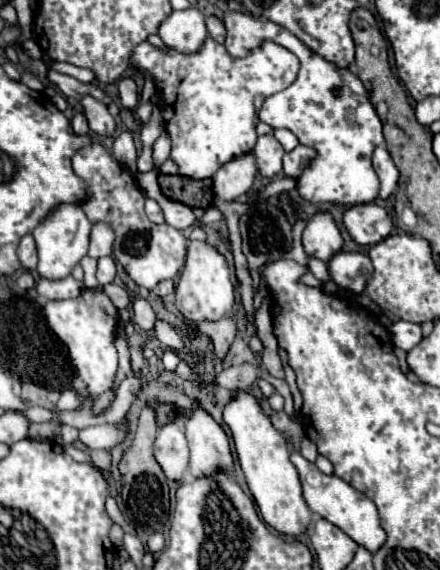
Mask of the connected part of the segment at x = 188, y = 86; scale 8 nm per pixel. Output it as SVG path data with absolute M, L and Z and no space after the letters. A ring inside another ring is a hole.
M212 38L206 40L200 52L188 56L172 48L160 52L152 44L142 42L136 46L130 62L148 70L154 78L162 96L166 132L172 138L170 158L178 164L182 176L194 180L212 178L222 164L254 150L258 140L258 108L268 96L288 88L296 80L300 68L300 60L288 48L270 40L264 40L250 55L236 60ZM182 62L188 64L186 74L182 72Z

